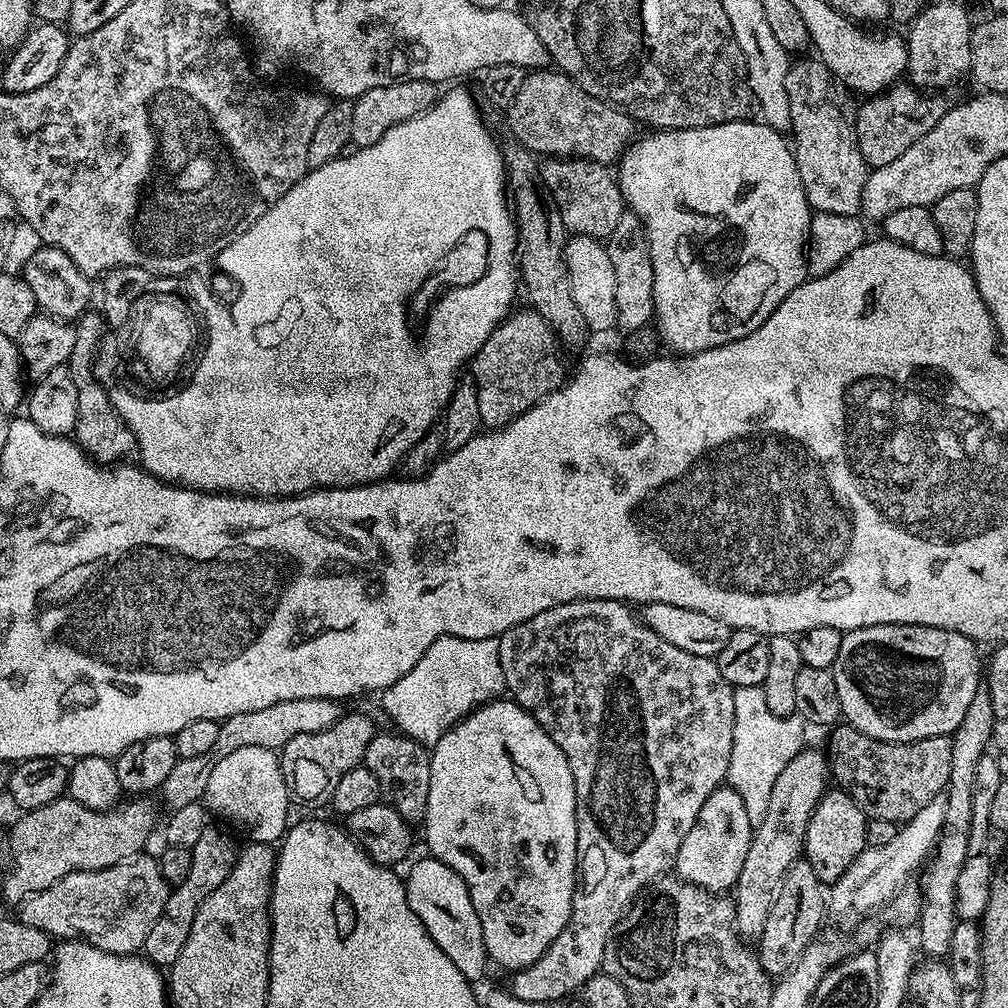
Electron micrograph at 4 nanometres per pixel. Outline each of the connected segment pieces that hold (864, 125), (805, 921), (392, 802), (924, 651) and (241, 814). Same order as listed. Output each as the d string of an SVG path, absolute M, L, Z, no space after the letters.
M897 82L891 88L885 88L883 92L869 95L865 99L868 101L857 107L858 150L862 150L862 158L867 162L869 169L881 168L886 166L886 162L894 162L894 158L900 157L905 150L910 150L910 146L914 146L918 138L934 130L934 126L944 117L946 111L946 104L936 96L939 95L929 94L904 82Z
M801 858L794 861L782 878L778 898L774 906L770 906L770 914L766 914L764 933L758 941L760 964L768 971L769 976L787 976L798 958L802 958L808 945L817 939L816 931L824 920L824 912L826 913L825 885L821 884L818 874L814 874L808 860Z
M384 730L373 735L370 746L364 751L363 767L369 768L378 778L378 790L383 803L389 804L398 814L409 822L423 821L426 814L426 798L430 798L429 749L414 742L395 730Z
M879 624L844 633L838 658L831 666L843 719L870 738L895 744L951 736L966 718L966 710L982 686L982 656L980 660L976 648L977 641L969 636L921 624Z
M244 746L223 753L219 758L213 763L210 772L205 807L214 816L216 814L244 828L253 843L277 843L287 831L288 808L292 806L277 751L262 746Z

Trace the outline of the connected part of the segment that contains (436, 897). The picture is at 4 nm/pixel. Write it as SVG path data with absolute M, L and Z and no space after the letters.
M429 858L418 862L410 874L403 877L406 890L406 902L410 902L410 910L418 914L422 926L438 942L442 954L454 962L469 982L477 982L484 976L484 967L489 967L488 951L482 938L482 922L478 922L478 910L474 910L474 902L470 902L470 890L466 882L450 866L442 861Z

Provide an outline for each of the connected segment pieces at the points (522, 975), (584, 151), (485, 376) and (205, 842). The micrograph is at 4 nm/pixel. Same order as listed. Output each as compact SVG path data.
M575 600L566 602L562 606L554 606L550 610L542 610L542 614L534 614L534 618L506 630L504 635L499 637L502 674L507 695L540 723L542 730L546 730L546 734L554 738L554 742L570 762L576 787L576 825L578 826L576 854L577 857L582 858L582 883L579 885L576 897L572 899L572 916L568 920L568 925L562 930L562 934L558 934L558 938L554 938L554 942L546 950L546 954L538 958L538 962L534 962L528 968L520 969L519 972L511 973L511 996L525 1002L551 1006L555 1000L560 1000L571 992L579 993L584 983L603 969L604 951L614 929L624 919L628 909L636 903L641 893L649 886L655 885L667 873L664 872L667 868L669 871L675 865L676 855L682 846L682 838L690 834L698 818L698 810L702 810L702 802L706 802L706 798L710 798L710 794L714 794L714 790L721 787L728 778L730 750L734 746L732 685L726 682L726 678L722 678L715 659L686 654L686 650L678 650L678 646L666 642L666 638L659 636L650 625L644 623L637 613L635 616L631 610L633 611L623 600Z
M532 70L525 75L522 90L518 90L518 98L514 98L514 102L506 110L508 128L512 131L511 139L540 158L587 158L599 164L615 165L634 139L632 117L615 104L608 104L586 94L582 86L575 84L563 72L548 71Z
M524 306L521 312L513 310L505 316L503 322L490 334L490 338L486 338L479 354L470 364L473 376L471 379L476 385L478 396L478 414L485 429L503 428L505 424L530 410L535 404L542 403L548 393L557 387L556 379L560 376L560 348L562 349L562 344L556 333L531 307Z
M209 826L202 830L198 842L192 847L190 858L190 874L186 874L186 882L175 885L169 891L168 901L162 914L150 926L150 934L146 934L142 952L147 959L157 966L170 966L182 954L182 946L186 946L186 938L190 938L190 926L194 926L194 914L198 914L198 906L226 882L230 870L234 870L238 844L235 844L220 828Z

